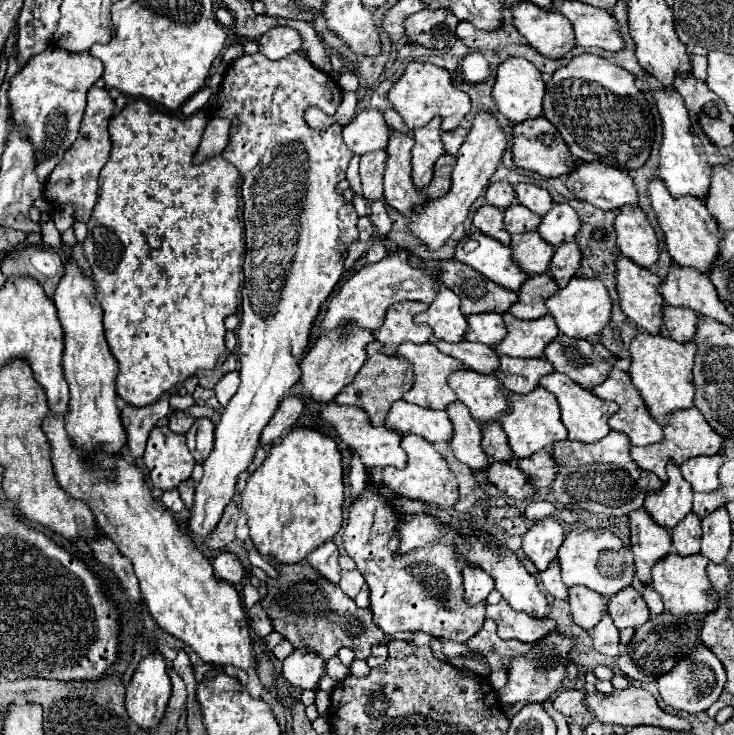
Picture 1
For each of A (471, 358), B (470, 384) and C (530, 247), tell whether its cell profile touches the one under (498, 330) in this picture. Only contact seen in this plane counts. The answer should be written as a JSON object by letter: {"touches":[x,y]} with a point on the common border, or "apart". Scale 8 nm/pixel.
{"A":{"touches":[478,341]},"B":"apart","C":"apart"}

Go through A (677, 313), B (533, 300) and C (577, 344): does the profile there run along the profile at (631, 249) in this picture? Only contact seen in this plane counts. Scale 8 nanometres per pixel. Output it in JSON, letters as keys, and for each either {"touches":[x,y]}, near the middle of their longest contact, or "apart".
{"A":"apart","B":"apart","C":"apart"}

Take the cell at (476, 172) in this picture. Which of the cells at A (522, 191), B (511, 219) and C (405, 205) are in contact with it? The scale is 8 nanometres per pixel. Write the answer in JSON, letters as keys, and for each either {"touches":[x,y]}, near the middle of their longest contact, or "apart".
{"A":"apart","B":"apart","C":{"touches":[415,208]}}

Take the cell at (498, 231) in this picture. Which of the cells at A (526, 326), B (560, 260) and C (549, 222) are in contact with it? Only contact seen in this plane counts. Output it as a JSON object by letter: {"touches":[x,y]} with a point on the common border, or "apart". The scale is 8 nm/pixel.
{"A":"apart","B":"apart","C":"apart"}

